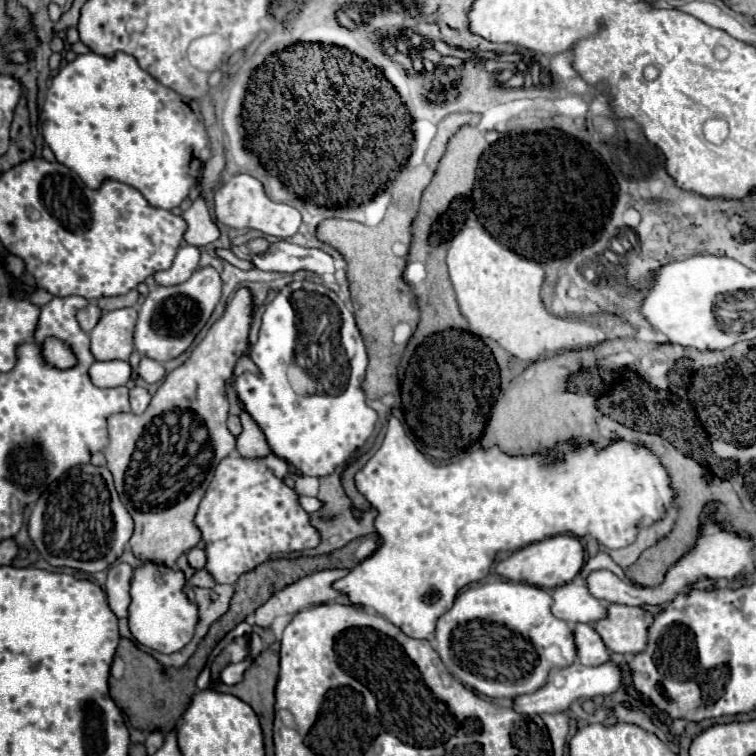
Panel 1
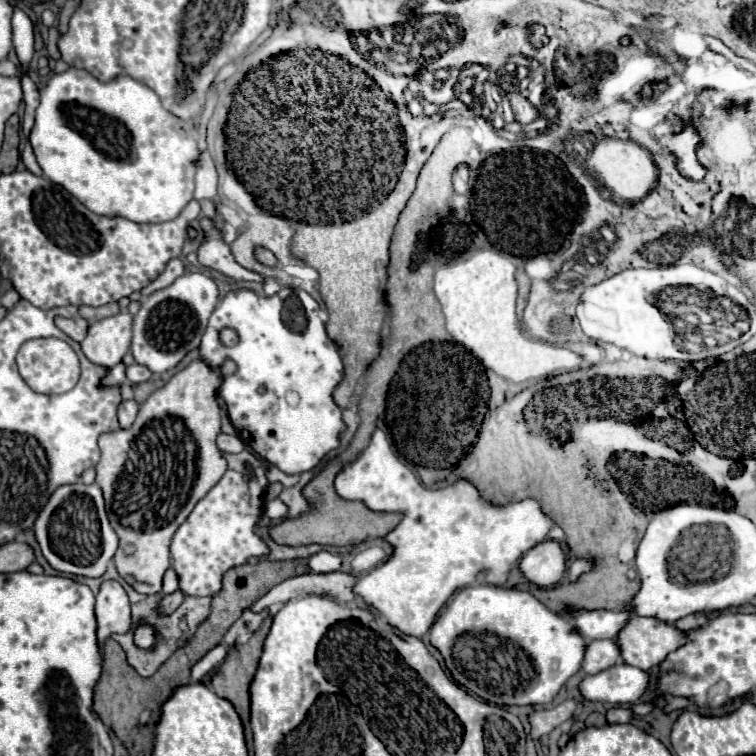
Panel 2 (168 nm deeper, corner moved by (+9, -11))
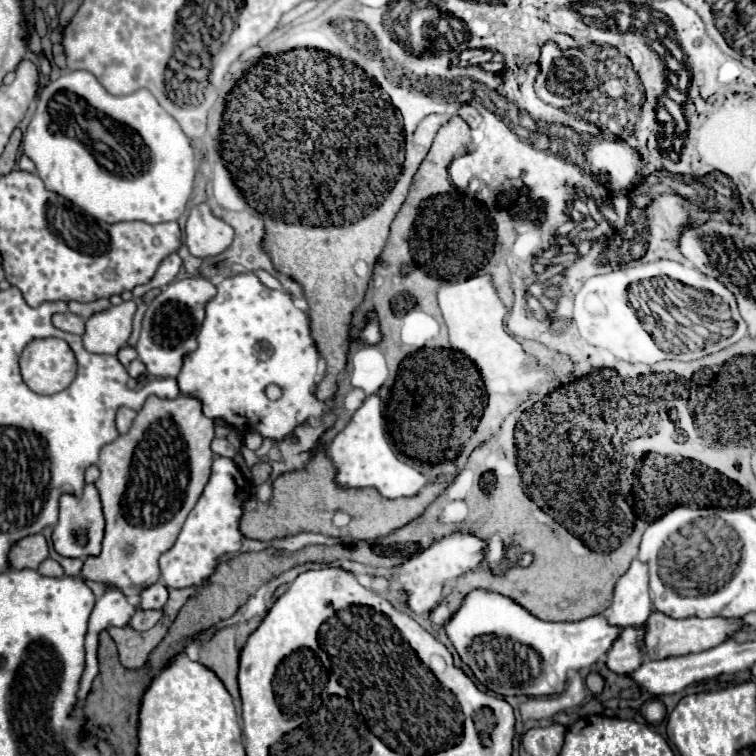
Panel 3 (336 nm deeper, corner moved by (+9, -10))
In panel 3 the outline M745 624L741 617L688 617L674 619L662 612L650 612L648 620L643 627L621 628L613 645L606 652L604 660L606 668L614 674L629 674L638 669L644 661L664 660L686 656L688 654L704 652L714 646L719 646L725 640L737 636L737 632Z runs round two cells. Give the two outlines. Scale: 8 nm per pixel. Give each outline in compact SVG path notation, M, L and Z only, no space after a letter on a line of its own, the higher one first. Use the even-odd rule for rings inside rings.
M650 612L648 620L643 624L643 658L650 662L704 652L704 650L719 646L725 640L737 636L737 632L744 624L745 622L742 621L741 617L674 619L667 616L667 614L662 614L662 612Z
M643 627L621 628L604 657L610 672L628 675L643 664L643 633Z

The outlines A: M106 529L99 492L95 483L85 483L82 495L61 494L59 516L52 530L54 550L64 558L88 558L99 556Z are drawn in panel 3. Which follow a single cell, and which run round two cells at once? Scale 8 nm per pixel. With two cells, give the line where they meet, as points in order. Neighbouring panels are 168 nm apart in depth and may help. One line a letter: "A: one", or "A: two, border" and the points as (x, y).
A: one

